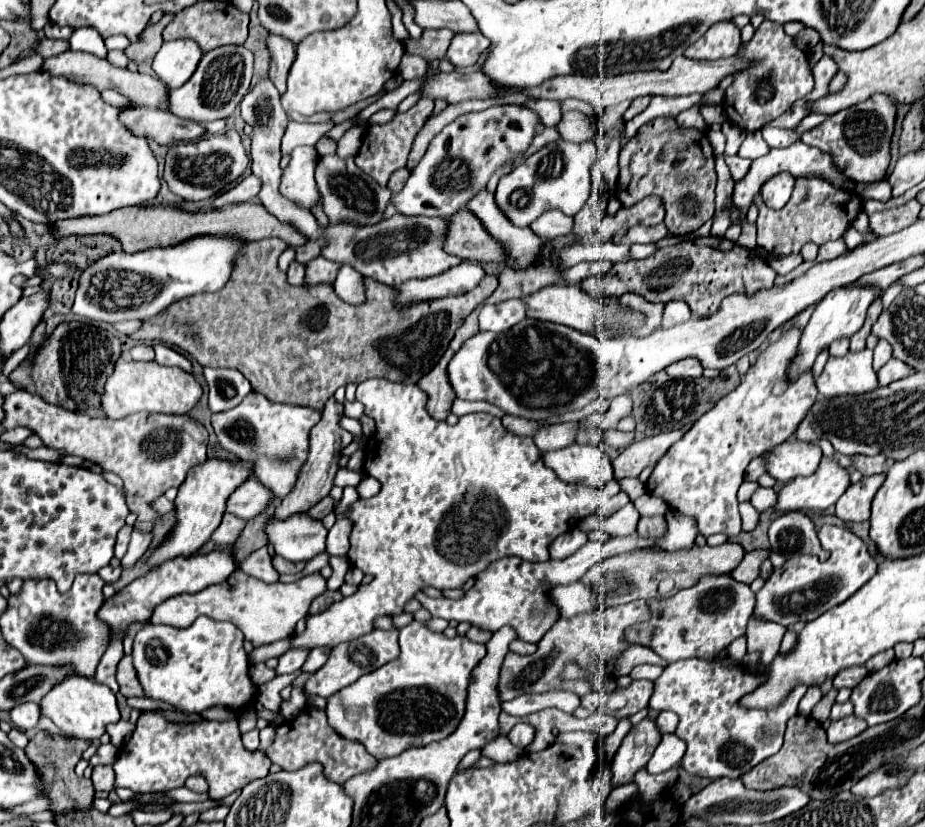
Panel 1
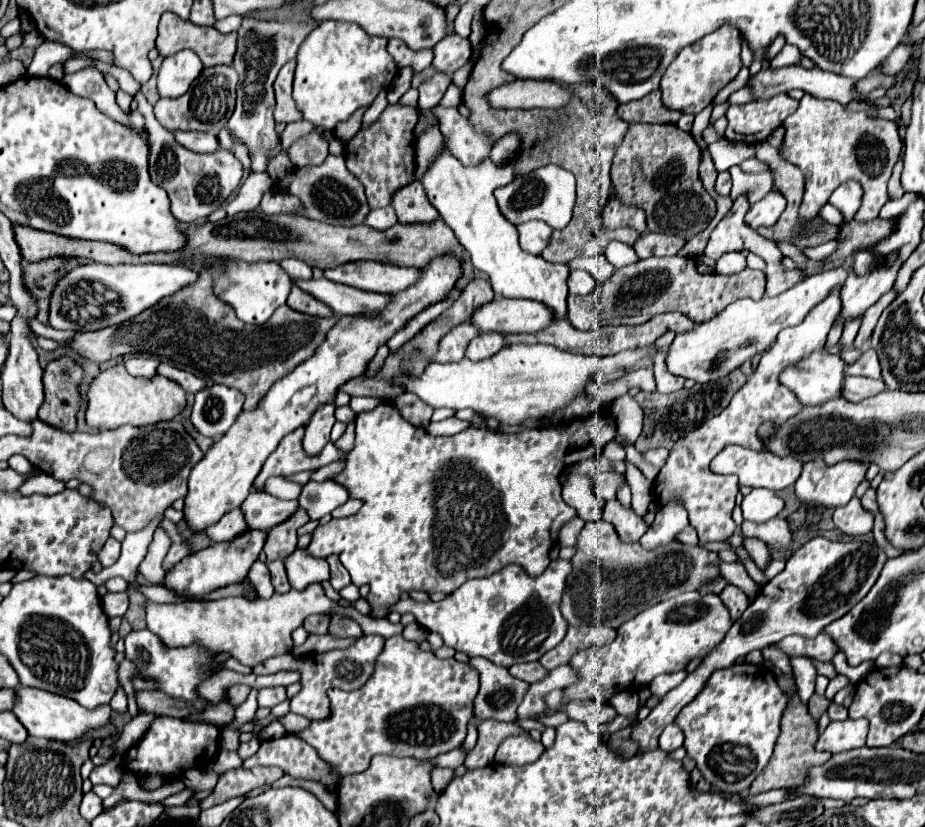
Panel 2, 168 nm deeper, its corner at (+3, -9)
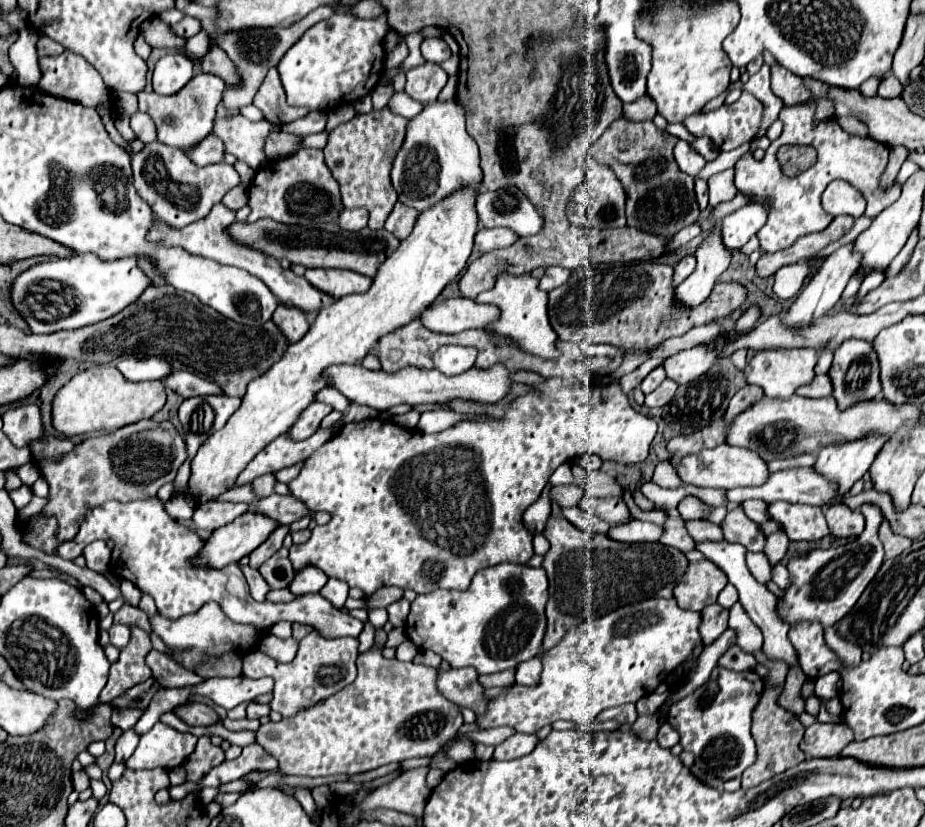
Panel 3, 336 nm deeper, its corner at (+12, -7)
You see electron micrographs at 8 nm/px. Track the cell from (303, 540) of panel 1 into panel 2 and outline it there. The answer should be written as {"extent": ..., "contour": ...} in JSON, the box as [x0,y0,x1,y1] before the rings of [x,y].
{"extent":[285,548,329,590],"contour":[[[297,548],[295,554],[285,558],[285,568],[289,582],[295,590],[305,588],[313,582],[329,580],[329,564],[327,560],[319,560],[307,552],[307,548]]]}

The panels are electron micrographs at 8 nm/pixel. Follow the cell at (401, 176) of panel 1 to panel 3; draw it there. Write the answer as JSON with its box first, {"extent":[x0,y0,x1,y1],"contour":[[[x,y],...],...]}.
{"extent":[384,202,418,240],"contour":[[[398,202],[398,204],[394,206],[390,218],[386,220],[386,226],[384,226],[384,228],[386,228],[390,234],[394,234],[398,240],[404,240],[404,238],[408,238],[408,234],[412,232],[416,218],[418,218],[418,210],[408,208],[408,206],[404,206],[404,204]]]}

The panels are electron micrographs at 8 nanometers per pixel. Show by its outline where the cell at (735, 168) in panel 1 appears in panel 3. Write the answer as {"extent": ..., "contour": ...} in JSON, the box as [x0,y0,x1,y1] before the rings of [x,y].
{"extent":[694,180,708,210],"contour":[[[696,180],[694,192],[696,192],[696,200],[698,200],[700,210],[706,210],[708,208],[708,184],[706,184],[706,180]]]}

